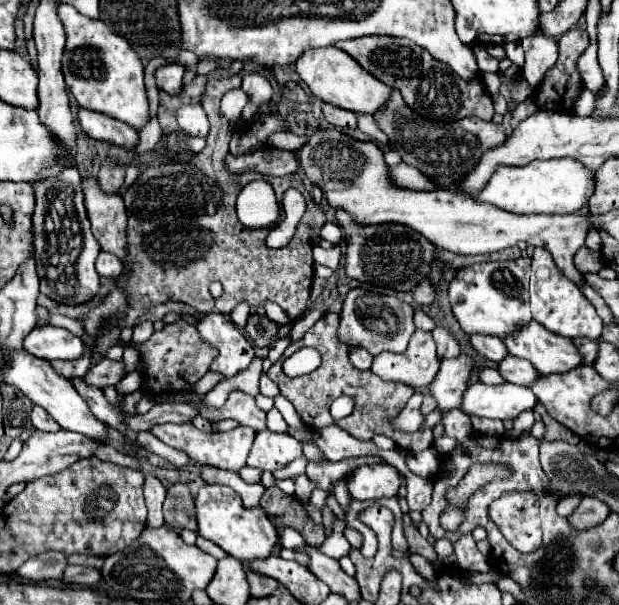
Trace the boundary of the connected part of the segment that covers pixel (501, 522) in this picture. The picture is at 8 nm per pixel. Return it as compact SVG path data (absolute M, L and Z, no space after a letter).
M509 492L493 502L489 508L491 520L501 534L519 550L533 552L541 546L539 502L531 492Z

